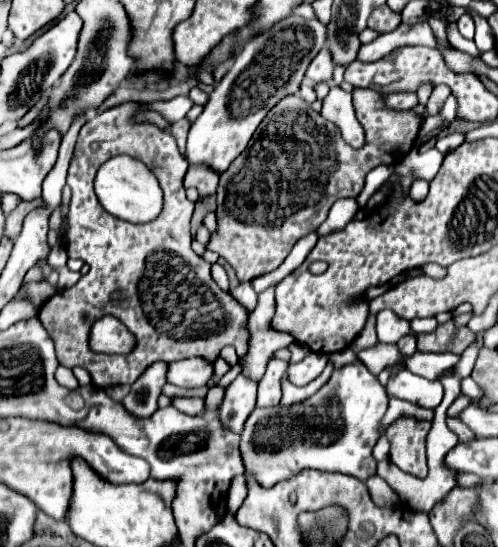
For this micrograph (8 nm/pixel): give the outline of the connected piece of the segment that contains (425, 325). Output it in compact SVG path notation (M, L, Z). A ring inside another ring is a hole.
M414 318L410 322L412 330L414 332L422 332L422 334L430 334L430 332L436 332L438 328L438 320L436 318Z

